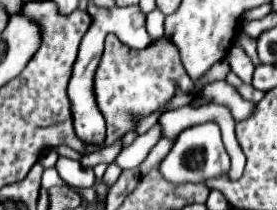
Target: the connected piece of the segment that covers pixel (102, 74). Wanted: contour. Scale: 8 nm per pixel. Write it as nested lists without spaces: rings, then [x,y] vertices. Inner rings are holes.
[[[105,38],[105,52],[95,76],[97,106],[107,122],[105,146],[111,146],[123,134],[133,132],[139,118],[165,108],[175,96],[175,82],[185,94],[191,94],[193,100],[199,96],[195,94],[195,86],[191,84],[191,78],[181,64],[179,50],[171,40],[159,38],[143,50],[133,50],[117,38]]]

